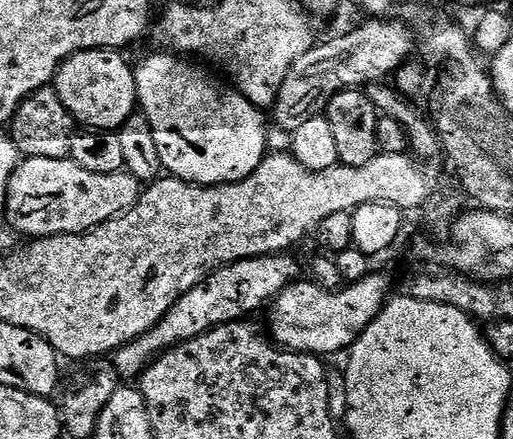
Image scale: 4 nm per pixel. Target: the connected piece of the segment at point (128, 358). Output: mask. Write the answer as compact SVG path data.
M291 254L253 256L249 260L225 264L215 269L202 284L184 294L165 314L165 318L157 322L157 326L117 349L113 353L113 368L124 381L138 381L160 354L166 354L180 344L189 343L214 328L220 328L222 324L232 324L234 320L254 317L254 312L261 311L263 307L264 311L299 279L299 264Z

